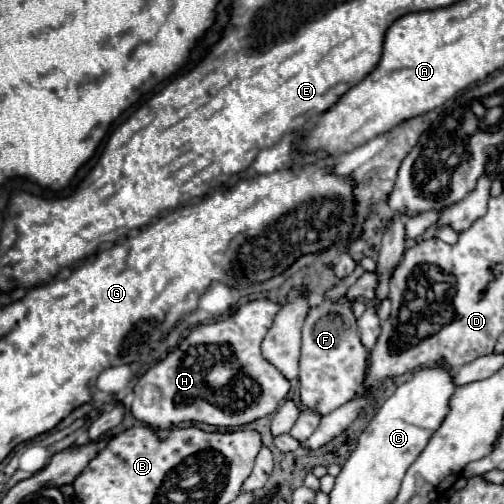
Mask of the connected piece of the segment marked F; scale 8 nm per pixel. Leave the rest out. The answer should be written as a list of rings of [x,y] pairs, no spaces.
[[[347,296],[339,300],[321,300],[313,306],[303,324],[299,390],[301,404],[317,414],[329,414],[351,400],[365,378],[365,346],[359,338],[353,302]]]

